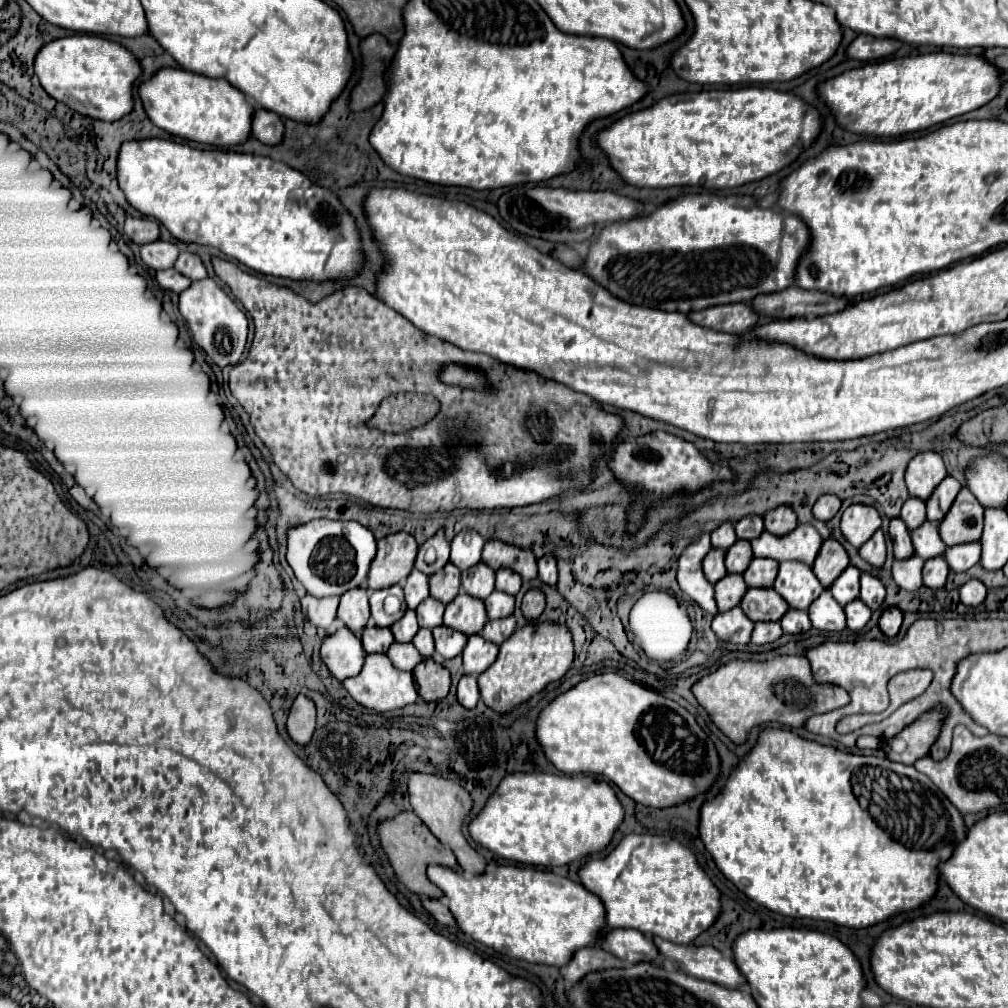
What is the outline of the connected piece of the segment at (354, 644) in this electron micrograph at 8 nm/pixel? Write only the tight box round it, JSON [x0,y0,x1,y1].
[321,627,365,681]

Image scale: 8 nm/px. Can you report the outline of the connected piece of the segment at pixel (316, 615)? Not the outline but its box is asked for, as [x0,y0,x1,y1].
[301,595,339,629]

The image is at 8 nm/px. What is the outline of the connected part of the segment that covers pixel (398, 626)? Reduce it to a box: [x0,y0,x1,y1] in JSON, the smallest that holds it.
[391,609,419,643]

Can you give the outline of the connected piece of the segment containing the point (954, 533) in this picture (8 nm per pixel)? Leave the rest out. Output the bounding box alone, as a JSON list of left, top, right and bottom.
[939,487,983,547]

